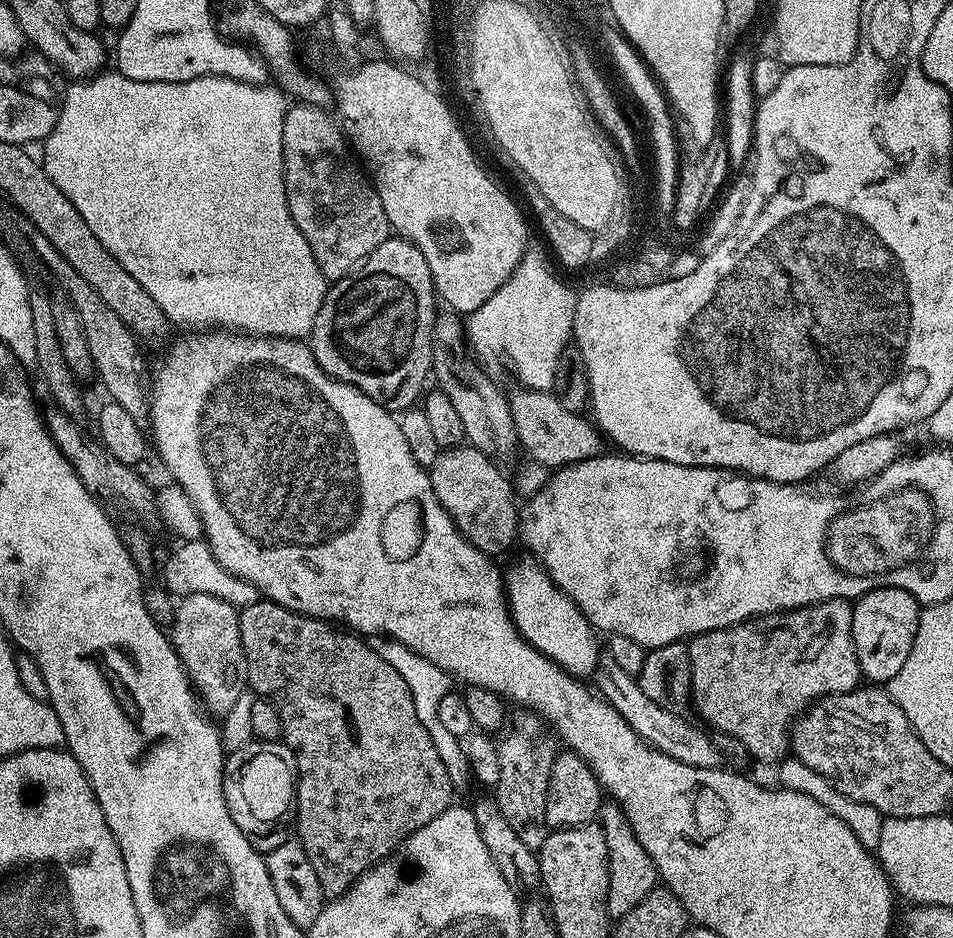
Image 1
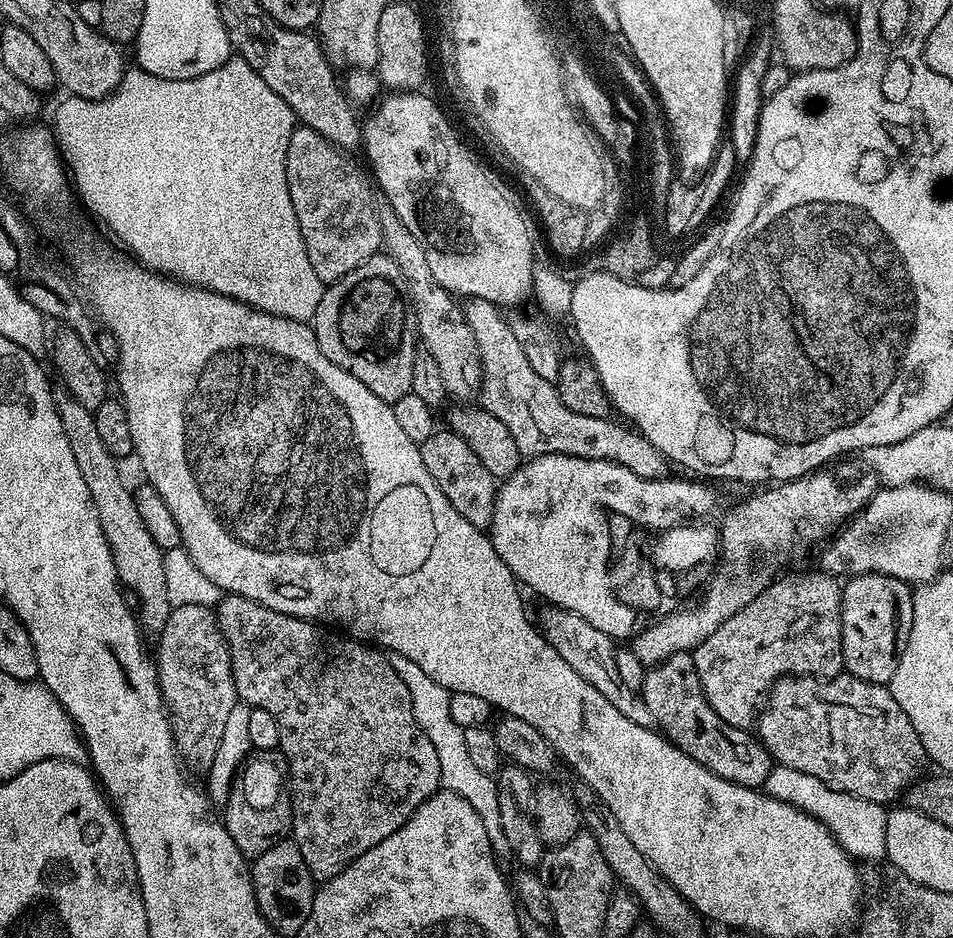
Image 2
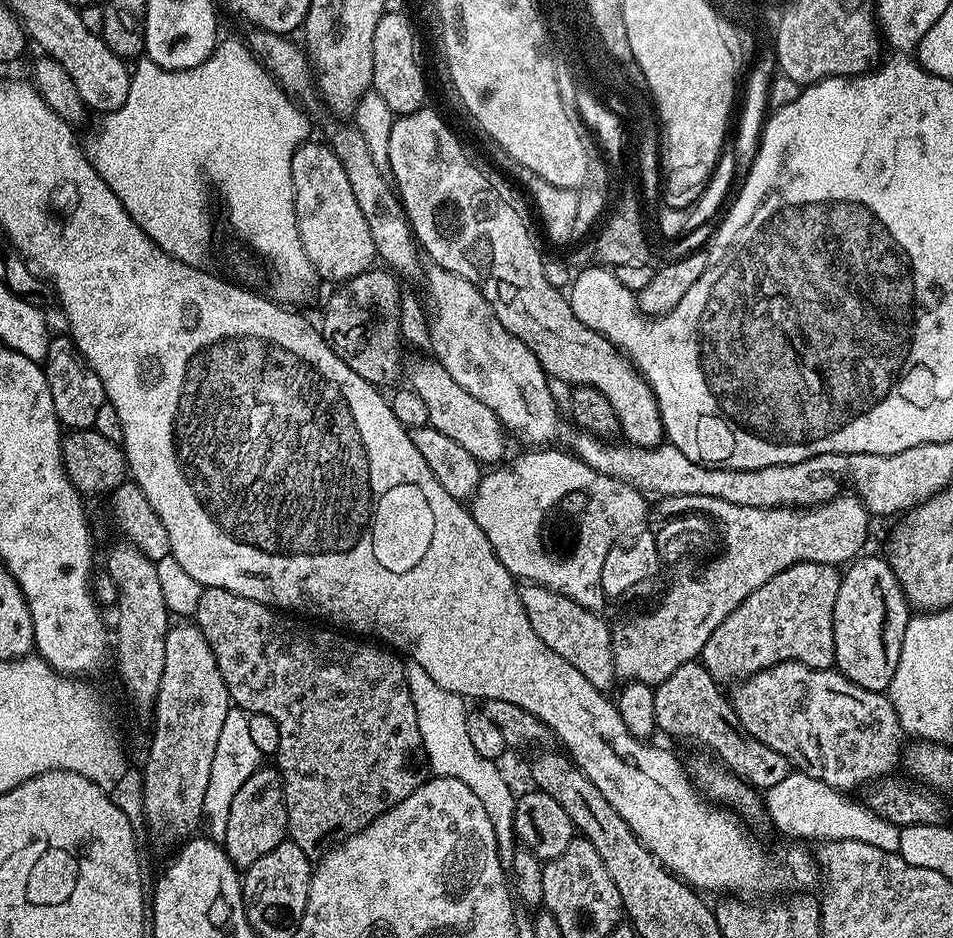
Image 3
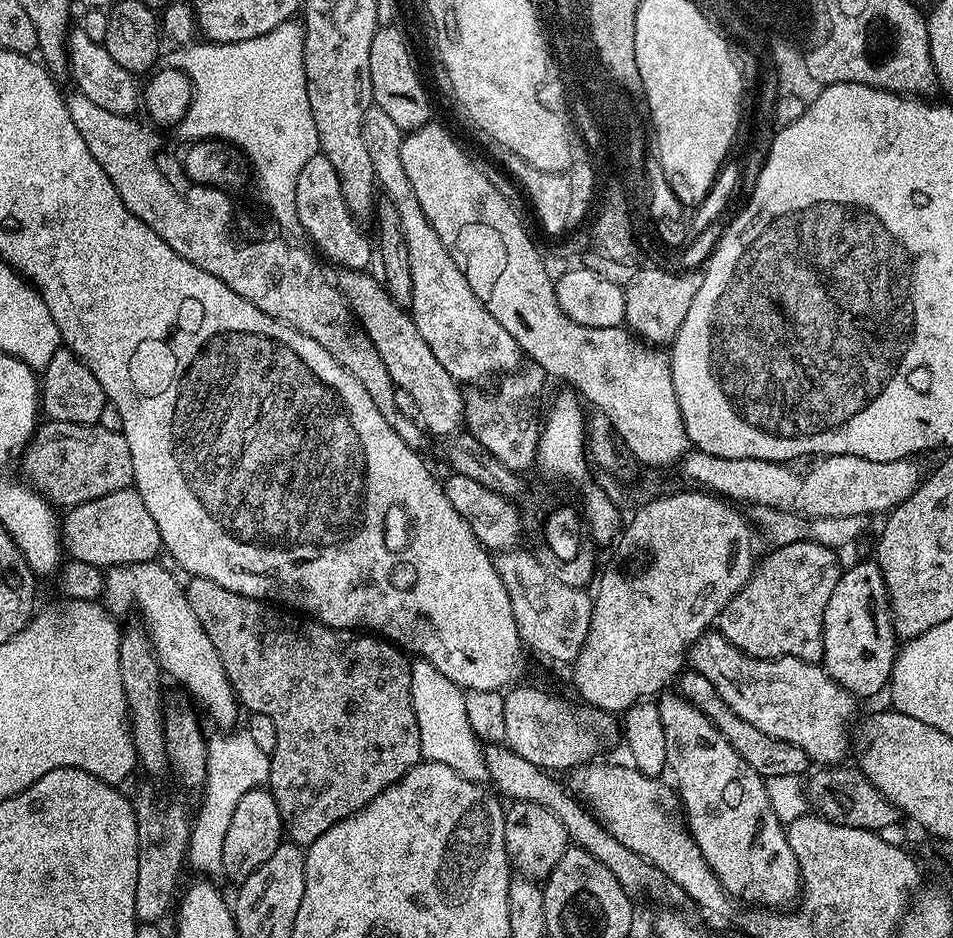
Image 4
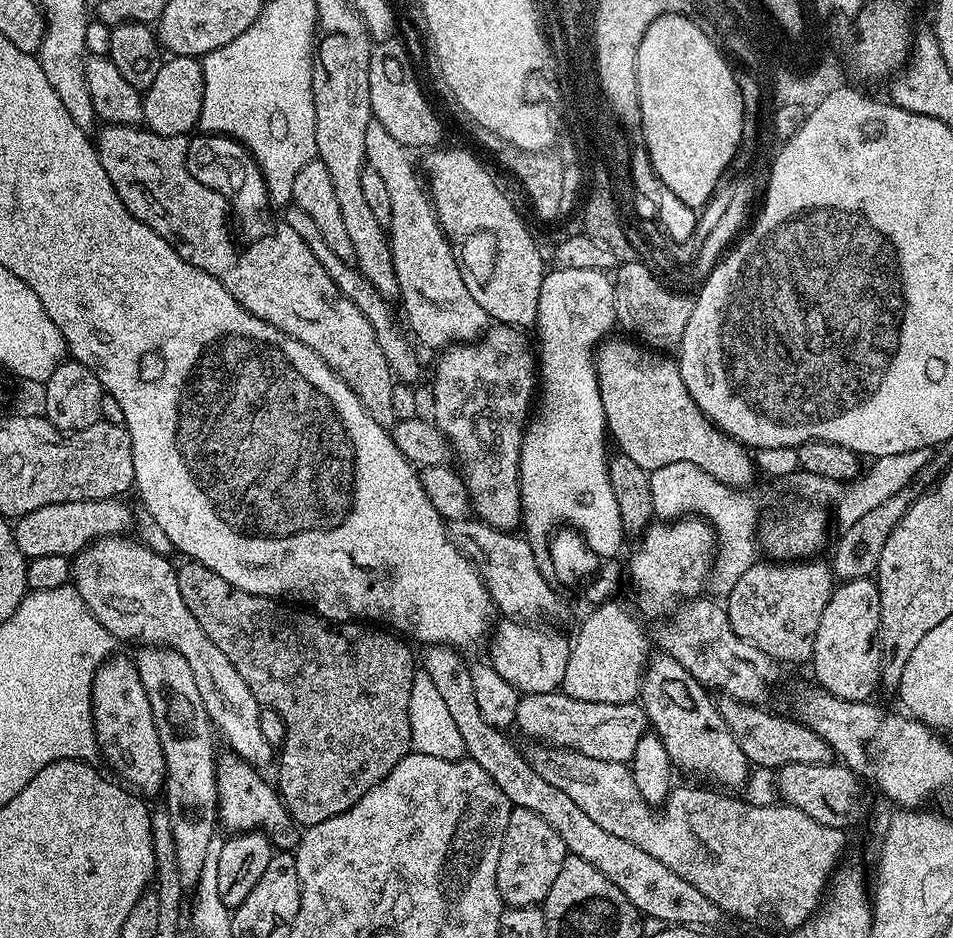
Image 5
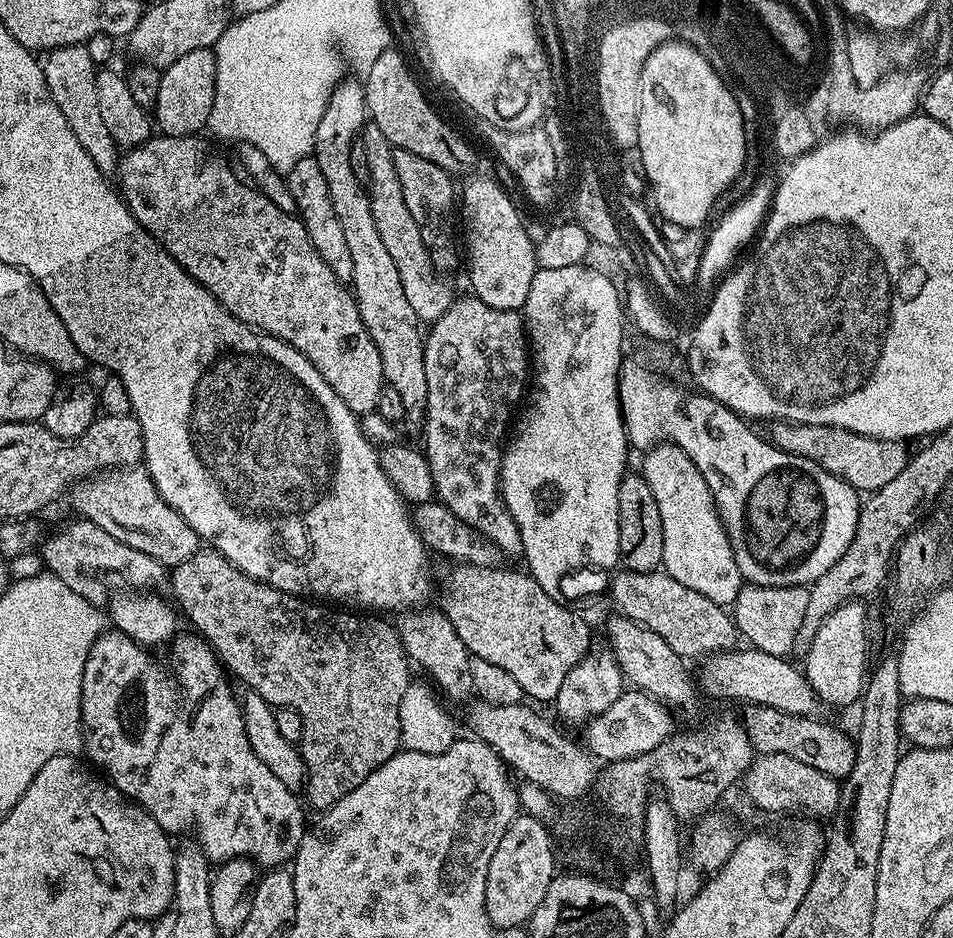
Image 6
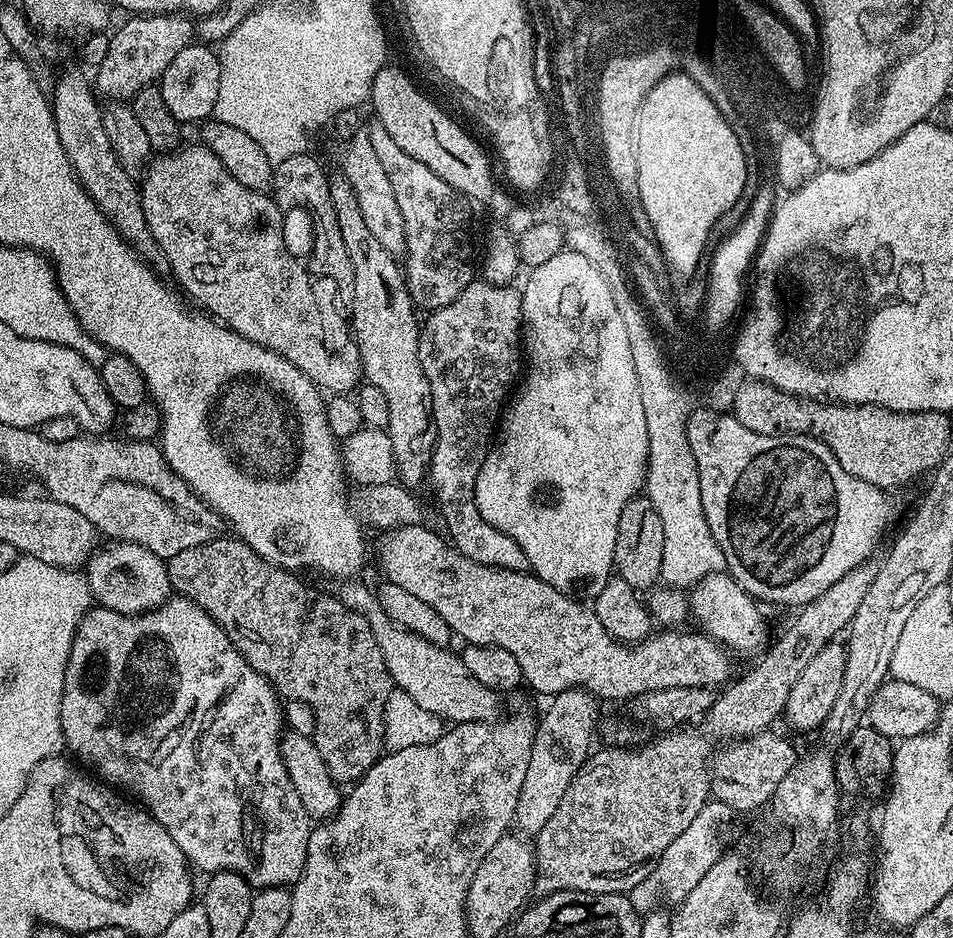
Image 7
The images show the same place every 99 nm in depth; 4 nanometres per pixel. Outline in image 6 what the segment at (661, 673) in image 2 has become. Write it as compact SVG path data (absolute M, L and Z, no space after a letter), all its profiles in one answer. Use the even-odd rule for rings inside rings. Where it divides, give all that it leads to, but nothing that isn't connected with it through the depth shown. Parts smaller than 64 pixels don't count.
M744 704L742 710L742 723L752 743L753 753L761 756L790 754L790 758L798 758L798 762L806 762L806 766L814 766L814 770L822 770L822 774L839 781L854 770L856 742L849 733L847 736L840 729L823 724L812 716L791 716L761 704Z

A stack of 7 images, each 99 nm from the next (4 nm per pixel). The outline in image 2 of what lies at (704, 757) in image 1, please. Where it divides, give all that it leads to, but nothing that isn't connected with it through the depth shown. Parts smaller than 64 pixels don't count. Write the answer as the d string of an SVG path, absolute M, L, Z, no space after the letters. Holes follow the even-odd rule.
M551 606L545 607L545 609L542 631L554 646L554 650L558 650L558 654L562 654L562 658L566 658L566 662L570 662L570 666L574 666L574 670L578 670L578 674L582 674L582 678L586 678L586 682L590 682L590 686L594 686L594 690L598 690L598 694L606 694L607 700L622 714L626 714L626 718L630 718L630 722L638 722L638 726L656 728L654 714L650 714L650 710L646 710L646 702L640 693L629 690L622 682L621 676L618 675L617 645L612 637L602 634L602 630L590 626L590 622L586 622L586 618L578 618L578 614L574 614L570 610Z

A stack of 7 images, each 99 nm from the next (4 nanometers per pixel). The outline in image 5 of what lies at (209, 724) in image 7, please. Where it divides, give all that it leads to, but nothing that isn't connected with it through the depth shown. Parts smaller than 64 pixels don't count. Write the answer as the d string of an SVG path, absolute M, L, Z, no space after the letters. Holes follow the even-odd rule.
M113 654L96 671L92 683L92 717L102 760L104 756L105 762L117 772L115 775L141 797L159 797L164 786L164 755L150 710L150 698L146 698L142 678L138 678L136 662L131 655ZM235 754L221 755L216 761L216 811L229 833L262 832L280 850L295 849L298 825L286 810L279 791L263 780L261 773Z

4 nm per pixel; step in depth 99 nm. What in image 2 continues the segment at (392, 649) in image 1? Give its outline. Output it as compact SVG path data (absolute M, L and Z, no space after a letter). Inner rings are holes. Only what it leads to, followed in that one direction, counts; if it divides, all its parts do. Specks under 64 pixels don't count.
M391 653L387 657L390 666L406 682L406 690L410 690L410 702L414 706L414 718L418 726L422 726L422 734L430 738L434 745L434 750L438 754L438 770L440 771L440 786L445 792L458 794L458 798L466 798L470 806L474 806L474 811L478 813L478 818L482 818L482 826L486 826L486 834L490 838L492 853L497 861L504 862L512 856L510 846L506 842L506 834L502 834L502 818L498 811L498 790L496 789L496 780L493 777L482 774L478 766L474 766L474 761L469 757L466 750L466 738L464 729L450 718L450 698L452 693L448 689L438 686L430 674L426 674L410 658L402 658L402 654Z

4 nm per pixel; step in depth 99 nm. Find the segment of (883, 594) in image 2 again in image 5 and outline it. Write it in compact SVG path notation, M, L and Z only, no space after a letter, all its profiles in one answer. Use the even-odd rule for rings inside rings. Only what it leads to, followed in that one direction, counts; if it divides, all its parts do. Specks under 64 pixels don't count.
M875 579L867 580L845 580L837 583L832 589L830 602L826 602L826 610L822 610L822 622L818 622L818 634L814 638L814 650L810 661L810 669L816 675L815 683L834 694L839 700L868 700L875 688L881 687L880 682L880 643L878 642L878 622L880 621L880 591L876 589Z

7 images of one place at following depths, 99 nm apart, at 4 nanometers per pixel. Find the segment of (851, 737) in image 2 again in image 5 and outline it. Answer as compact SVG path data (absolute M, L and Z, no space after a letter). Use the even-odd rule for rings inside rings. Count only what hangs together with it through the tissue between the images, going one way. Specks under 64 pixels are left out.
M700 596L679 605L658 632L659 648L685 666L694 678L709 690L740 700L743 704L763 705L768 687L776 680L777 661L771 660L758 646L750 646L730 626L728 609L715 599Z

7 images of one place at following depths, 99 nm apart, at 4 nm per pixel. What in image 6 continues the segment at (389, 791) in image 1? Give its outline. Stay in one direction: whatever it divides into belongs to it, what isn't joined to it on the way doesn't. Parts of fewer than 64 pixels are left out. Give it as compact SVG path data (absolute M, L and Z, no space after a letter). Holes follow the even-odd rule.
M201 550L194 553L190 558L186 558L186 562L182 562L176 568L171 569L170 584L171 580L172 592L176 595L177 600L175 600L175 603L178 605L183 619L185 616L185 618L197 628L193 629L195 629L203 639L208 641L208 644L212 647L212 651L219 656L225 669L227 669L235 679L237 676L238 679L245 680L245 682L248 683L247 687L251 689L251 691L258 693L266 703L272 705L273 709L293 708L294 710L298 710L298 714L302 714L304 736L300 739L298 747L300 757L304 760L304 767L306 769L306 793L308 792L308 800L316 807L316 810L327 810L331 808L332 805L335 804L337 800L342 799L347 792L354 790L354 786L361 784L373 770L385 764L391 756L401 751L402 745L400 742L398 706L402 702L402 694L406 694L406 686L410 682L410 676L408 676L410 661L408 655L404 653L404 647L400 645L399 631L397 631L393 625L391 628L391 626L384 621L387 619L377 618L372 614L357 614L352 610L336 610L340 612L331 612L331 610L328 609L331 607L325 606L323 603L313 602L308 598L291 596L289 592L283 592L274 586L262 583L260 580L250 578L245 572L235 568L221 552L215 550Z

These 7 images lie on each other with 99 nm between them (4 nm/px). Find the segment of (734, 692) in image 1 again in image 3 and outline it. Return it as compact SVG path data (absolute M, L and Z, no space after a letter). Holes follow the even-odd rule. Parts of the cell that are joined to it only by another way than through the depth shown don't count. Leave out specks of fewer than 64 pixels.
M798 562L782 570L782 574L774 574L766 586L758 586L758 590L710 634L700 652L699 659L709 677L721 686L728 686L764 668L791 660L811 668L832 668L836 662L834 602L838 598L840 578L837 565Z

